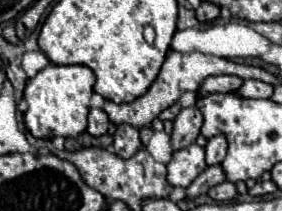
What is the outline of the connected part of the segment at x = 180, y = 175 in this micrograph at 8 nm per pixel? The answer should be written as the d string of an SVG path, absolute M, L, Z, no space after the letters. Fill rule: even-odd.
M191 144L173 154L173 160L167 164L167 182L187 188L205 168L205 150L199 144Z

